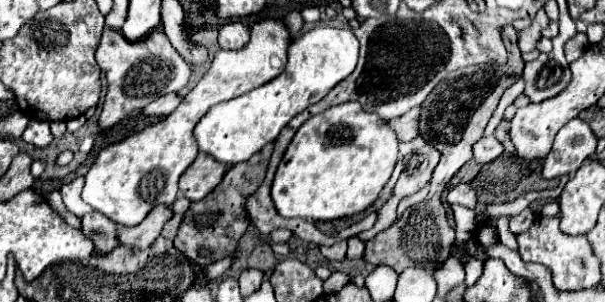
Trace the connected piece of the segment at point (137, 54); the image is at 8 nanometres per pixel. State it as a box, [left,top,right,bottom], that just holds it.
[96,27,190,129]

